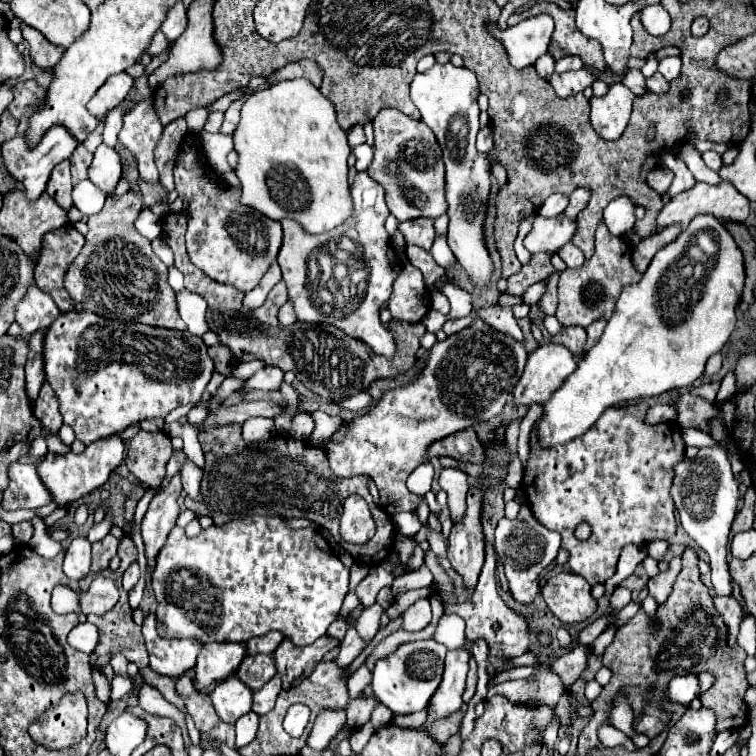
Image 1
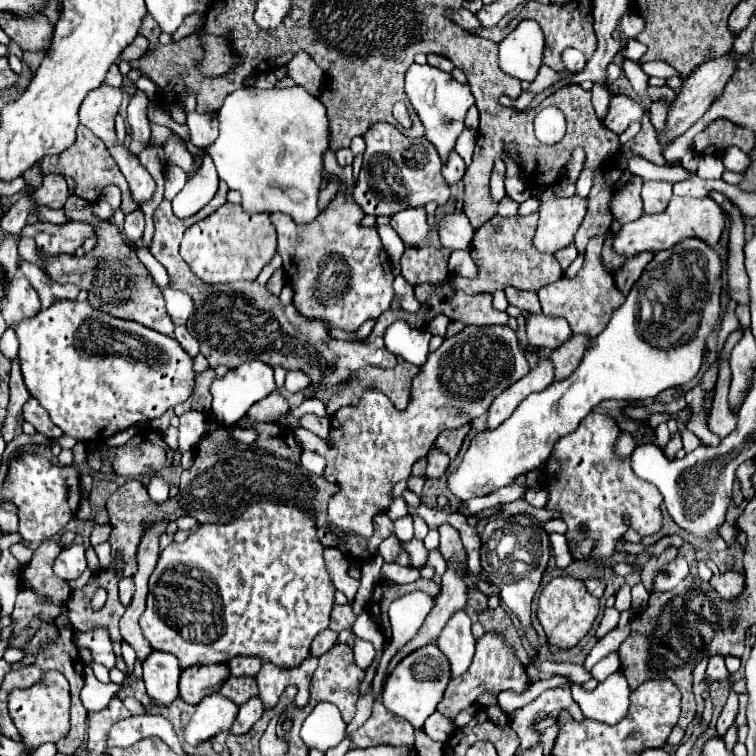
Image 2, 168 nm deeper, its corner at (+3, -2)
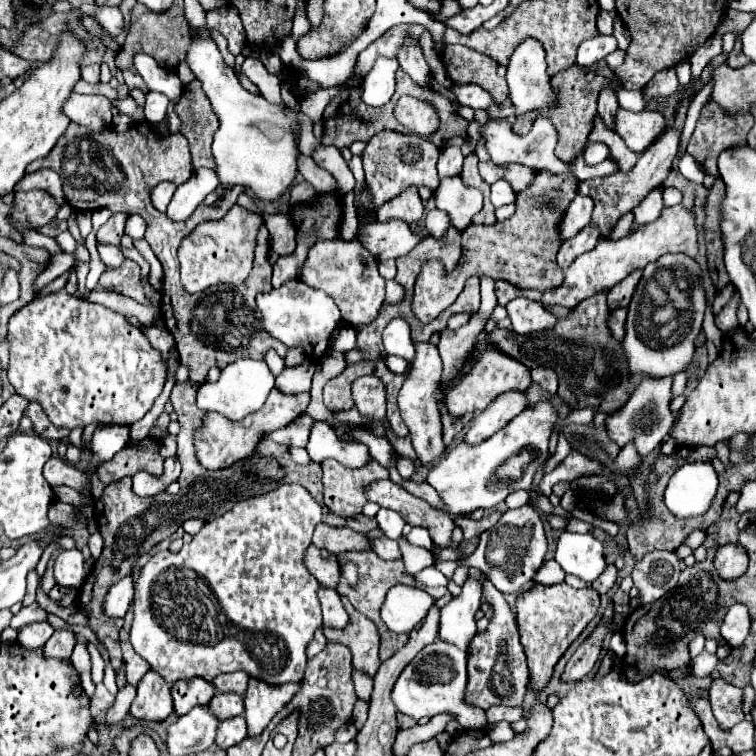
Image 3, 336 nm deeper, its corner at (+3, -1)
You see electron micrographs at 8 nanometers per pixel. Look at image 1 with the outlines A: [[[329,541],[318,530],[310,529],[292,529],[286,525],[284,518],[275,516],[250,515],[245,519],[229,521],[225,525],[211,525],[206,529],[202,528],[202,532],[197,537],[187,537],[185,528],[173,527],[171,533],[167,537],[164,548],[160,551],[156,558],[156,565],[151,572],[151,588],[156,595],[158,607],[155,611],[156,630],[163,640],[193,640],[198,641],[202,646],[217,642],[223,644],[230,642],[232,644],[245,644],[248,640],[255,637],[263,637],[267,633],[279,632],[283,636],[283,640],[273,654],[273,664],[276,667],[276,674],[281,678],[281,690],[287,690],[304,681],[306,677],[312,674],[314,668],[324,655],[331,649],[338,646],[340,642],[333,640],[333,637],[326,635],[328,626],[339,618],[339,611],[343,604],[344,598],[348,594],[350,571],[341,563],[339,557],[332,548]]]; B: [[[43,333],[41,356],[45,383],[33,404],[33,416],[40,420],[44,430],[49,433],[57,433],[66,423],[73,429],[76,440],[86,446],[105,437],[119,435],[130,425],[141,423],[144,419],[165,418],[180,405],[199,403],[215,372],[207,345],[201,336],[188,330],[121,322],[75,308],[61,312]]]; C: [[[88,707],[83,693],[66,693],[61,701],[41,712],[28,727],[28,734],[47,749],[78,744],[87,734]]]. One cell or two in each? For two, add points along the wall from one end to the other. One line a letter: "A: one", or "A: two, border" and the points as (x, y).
A: two, border (325, 635), (318, 637), (303, 647), (295, 647), (287, 639), (284, 639)
B: two, border (45, 382), (53, 392), (63, 422)
C: one

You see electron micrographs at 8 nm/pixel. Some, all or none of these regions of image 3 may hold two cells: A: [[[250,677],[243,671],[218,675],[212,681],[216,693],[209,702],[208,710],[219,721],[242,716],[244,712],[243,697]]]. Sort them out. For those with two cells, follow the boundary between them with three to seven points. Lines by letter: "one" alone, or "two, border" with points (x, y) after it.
A: two, border (216, 693), (219, 691), (234, 692), (243, 696)

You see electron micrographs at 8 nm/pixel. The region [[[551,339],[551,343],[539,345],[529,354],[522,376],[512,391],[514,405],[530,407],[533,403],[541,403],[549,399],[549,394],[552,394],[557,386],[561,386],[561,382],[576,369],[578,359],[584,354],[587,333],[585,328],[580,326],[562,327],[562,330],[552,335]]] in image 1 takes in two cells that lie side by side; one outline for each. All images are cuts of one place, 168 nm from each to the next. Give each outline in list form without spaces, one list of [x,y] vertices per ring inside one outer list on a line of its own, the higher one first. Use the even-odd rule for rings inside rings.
[[[580,326],[562,327],[562,330],[552,335],[551,339],[551,343],[564,346],[578,359],[581,359],[584,354],[583,348],[587,340],[587,333],[585,333],[585,328]]]
[[[555,343],[539,345],[534,352],[529,354],[522,376],[512,391],[514,405],[530,407],[533,403],[541,403],[549,399],[549,394],[552,394],[553,390],[557,389],[557,386],[561,386],[561,382],[573,373],[577,362],[577,356],[562,345]]]

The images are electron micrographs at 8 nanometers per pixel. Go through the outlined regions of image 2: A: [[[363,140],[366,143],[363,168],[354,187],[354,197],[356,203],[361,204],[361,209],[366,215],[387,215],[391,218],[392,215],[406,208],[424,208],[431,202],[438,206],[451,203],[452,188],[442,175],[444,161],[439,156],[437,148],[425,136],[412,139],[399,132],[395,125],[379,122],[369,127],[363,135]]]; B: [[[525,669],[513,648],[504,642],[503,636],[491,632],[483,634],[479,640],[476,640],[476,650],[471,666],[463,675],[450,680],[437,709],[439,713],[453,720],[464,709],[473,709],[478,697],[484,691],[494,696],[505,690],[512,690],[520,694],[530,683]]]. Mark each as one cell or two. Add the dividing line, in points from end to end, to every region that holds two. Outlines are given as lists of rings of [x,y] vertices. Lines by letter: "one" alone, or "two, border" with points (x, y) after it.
A: one
B: one

